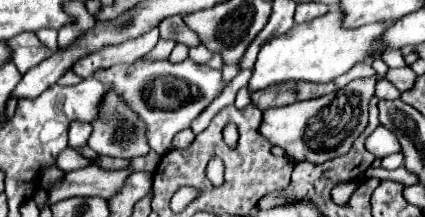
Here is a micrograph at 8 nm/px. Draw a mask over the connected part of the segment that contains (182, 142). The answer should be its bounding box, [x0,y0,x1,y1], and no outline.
[172,128,196,149]

